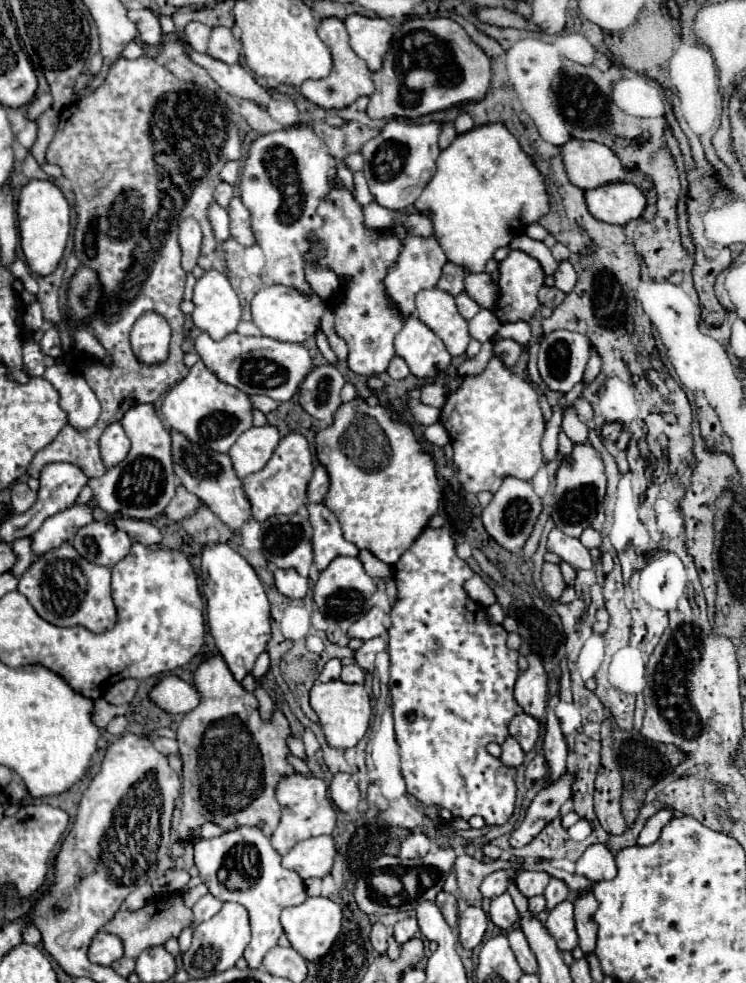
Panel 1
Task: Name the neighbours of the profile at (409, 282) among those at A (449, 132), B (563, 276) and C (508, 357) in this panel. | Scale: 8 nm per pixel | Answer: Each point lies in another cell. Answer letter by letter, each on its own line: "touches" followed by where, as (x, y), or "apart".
A: apart
B: apart
C: apart

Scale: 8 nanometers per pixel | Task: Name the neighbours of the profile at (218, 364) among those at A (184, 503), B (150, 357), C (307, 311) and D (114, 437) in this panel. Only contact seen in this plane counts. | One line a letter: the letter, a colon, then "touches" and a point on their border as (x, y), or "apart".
A: apart
B: apart
C: touches (283, 340)
D: apart

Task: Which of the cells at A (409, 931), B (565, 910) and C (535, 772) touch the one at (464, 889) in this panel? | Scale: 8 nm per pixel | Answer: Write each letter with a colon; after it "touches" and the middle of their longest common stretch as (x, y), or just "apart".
A: apart
B: apart
C: apart

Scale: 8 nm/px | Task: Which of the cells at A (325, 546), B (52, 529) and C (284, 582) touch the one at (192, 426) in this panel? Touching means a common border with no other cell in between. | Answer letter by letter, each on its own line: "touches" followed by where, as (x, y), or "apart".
A: apart
B: apart
C: apart

